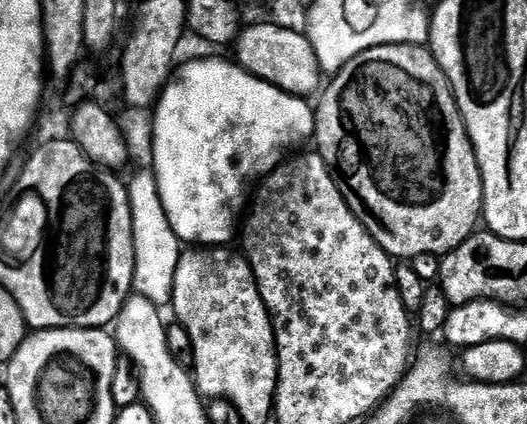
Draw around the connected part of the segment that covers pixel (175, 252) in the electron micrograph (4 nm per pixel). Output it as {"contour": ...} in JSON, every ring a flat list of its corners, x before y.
{"contour":[[144,167,131,180,129,179,127,187,128,198,132,204,132,234,136,252,136,270,132,284,139,296,150,299,150,303,154,303,157,307,171,306,174,277,178,271,182,242,174,227,170,225,170,219,162,207,156,174]]}

